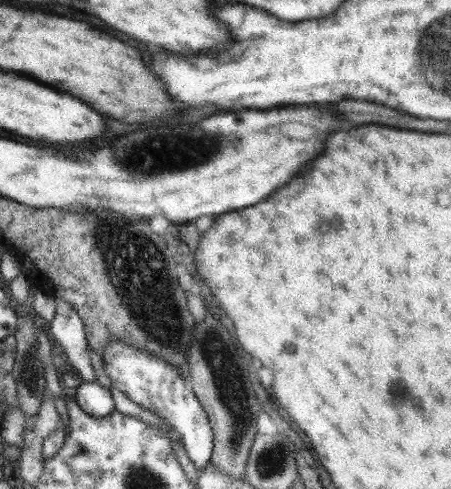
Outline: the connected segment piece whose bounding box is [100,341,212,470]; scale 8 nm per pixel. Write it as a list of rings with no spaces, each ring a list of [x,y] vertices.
[[[119,341],[107,343],[103,351],[102,367],[110,380],[110,386],[139,404],[141,408],[149,410],[160,418],[166,418],[174,430],[181,437],[185,454],[193,463],[196,470],[202,470],[210,462],[212,453],[212,432],[206,412],[202,409],[193,391],[186,387],[185,378],[175,366],[171,366],[145,351],[137,351],[123,345]]]

